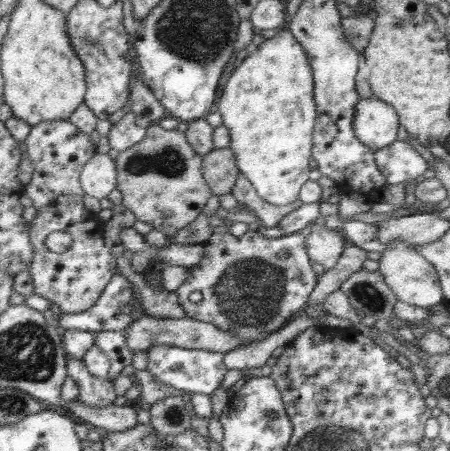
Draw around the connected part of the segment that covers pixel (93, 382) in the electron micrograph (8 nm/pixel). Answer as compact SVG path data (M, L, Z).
M67 356L67 374L78 386L78 400L85 406L107 408L118 403L114 382L93 376L82 360Z

